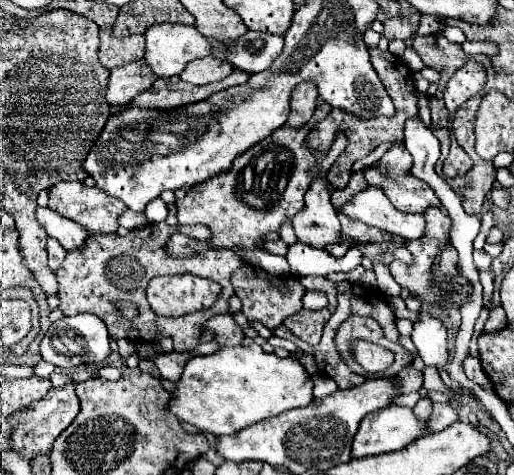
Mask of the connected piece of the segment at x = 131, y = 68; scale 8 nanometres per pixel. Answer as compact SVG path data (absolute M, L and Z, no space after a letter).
M143 59L131 61L121 67L113 67L109 75L109 85L105 89L105 99L111 107L125 105L137 93L149 89L157 77L151 73Z

